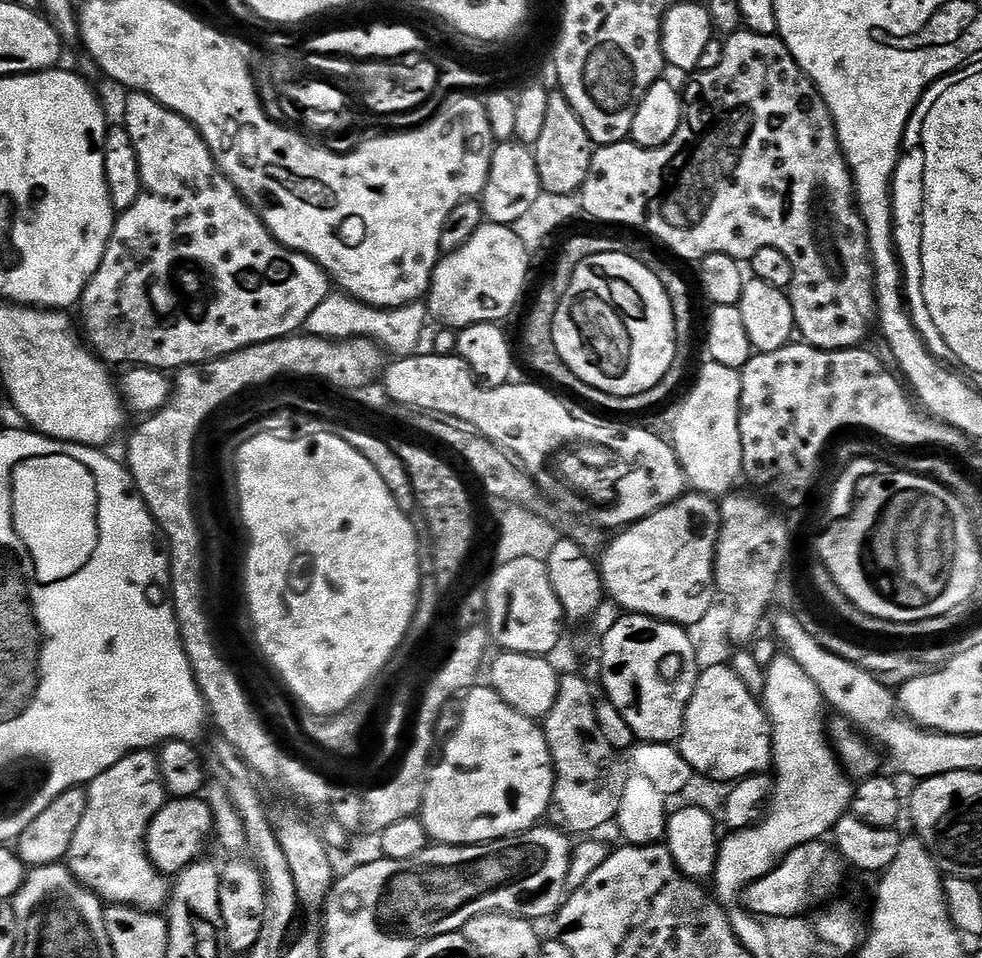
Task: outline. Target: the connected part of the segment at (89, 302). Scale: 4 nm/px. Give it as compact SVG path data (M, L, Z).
M132 92L124 100L123 128L128 131L134 142L134 150L138 154L138 166L142 178L143 192L138 202L130 210L119 213L116 225L112 227L112 237L106 246L106 254L92 275L92 280L86 286L84 297L80 299L78 311L84 315L82 332L101 360L109 365L124 364L123 366L143 366L161 370L179 370L189 368L191 364L205 364L207 360L217 360L223 356L234 354L243 348L249 348L262 342L283 340L285 336L299 333L309 323L311 314L330 293L330 277L315 260L289 248L284 248L272 237L272 232L262 221L258 213L240 197L240 192L224 173L216 166L216 159L206 142L200 137L199 130L188 120L183 120L176 112L163 108L154 98L145 96L143 92Z

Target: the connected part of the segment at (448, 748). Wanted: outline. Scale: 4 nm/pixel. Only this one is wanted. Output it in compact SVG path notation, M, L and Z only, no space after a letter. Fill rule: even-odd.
M491 686L480 687L467 689L463 697L464 709L460 712L460 725L445 742L444 757L440 764L431 765L424 784L418 819L428 831L429 841L438 844L489 844L492 840L529 832L547 817L552 806L556 771L552 768L552 755L543 727L537 721L518 714L518 710L506 706Z

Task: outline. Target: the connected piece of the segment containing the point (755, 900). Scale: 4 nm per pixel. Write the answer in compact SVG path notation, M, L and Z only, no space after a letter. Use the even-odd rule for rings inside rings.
M812 840L790 850L771 872L767 872L765 876L744 889L743 907L756 918L772 920L803 917L807 908L814 907L819 900L827 901L833 895L831 892L840 880L840 868L842 869L841 857L829 845L828 848L820 840Z

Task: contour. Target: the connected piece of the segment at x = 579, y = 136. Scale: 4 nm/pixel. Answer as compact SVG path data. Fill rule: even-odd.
M559 90L553 91L548 97L546 122L542 126L542 134L538 142L534 145L534 151L538 178L544 192L555 196L579 193L588 177L594 145L590 134L586 134L586 126L582 126L582 118L574 114L574 106L570 106L564 93Z

